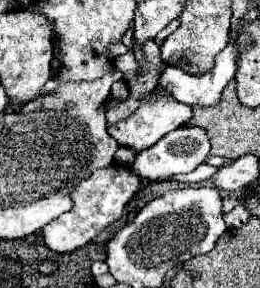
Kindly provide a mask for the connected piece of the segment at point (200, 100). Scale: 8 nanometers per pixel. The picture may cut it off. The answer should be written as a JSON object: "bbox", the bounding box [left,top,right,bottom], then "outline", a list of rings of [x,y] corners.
{"bbox":[156,43,238,107],"outline":[[[230,43],[218,55],[212,73],[206,73],[202,77],[190,77],[188,73],[182,73],[174,67],[166,67],[156,85],[156,95],[172,95],[178,103],[188,103],[190,107],[216,105],[220,101],[222,89],[228,85],[230,79],[234,79],[236,61],[238,49],[234,49],[234,43]]]}

